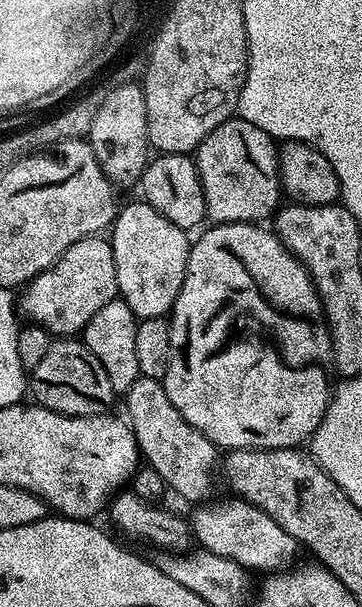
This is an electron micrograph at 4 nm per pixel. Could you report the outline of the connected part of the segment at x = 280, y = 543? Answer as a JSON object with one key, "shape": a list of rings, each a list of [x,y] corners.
{"shape":[[[244,500],[219,502],[215,506],[201,504],[191,517],[191,534],[202,551],[223,556],[239,563],[241,567],[251,566],[264,572],[277,572],[286,567],[285,563],[295,549],[293,537],[280,526],[270,514]]]}

